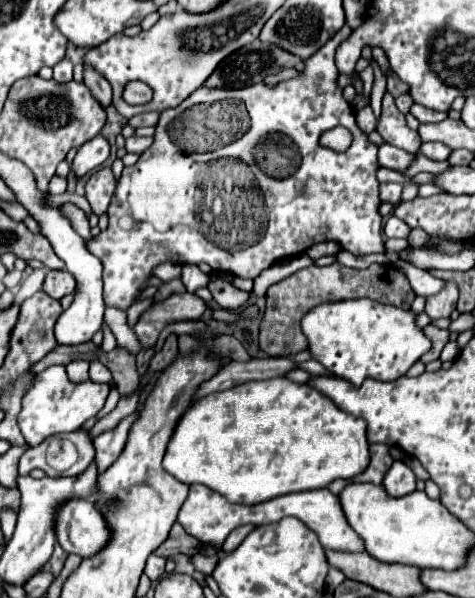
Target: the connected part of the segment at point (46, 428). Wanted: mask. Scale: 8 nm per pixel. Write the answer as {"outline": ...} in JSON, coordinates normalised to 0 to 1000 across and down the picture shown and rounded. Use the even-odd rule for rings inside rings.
{"outline":[[[105,612],[97,615],[93,622],[84,622],[76,632],[72,632],[72,645],[55,656],[51,669],[46,669],[46,689],[38,692],[38,712],[55,732],[55,739],[63,746],[76,746],[84,742],[93,732],[101,729],[114,729],[122,722],[152,722],[160,716],[168,716],[185,699],[202,696],[215,682],[219,682],[219,672],[227,666],[227,652],[232,645],[227,642],[206,642],[206,639],[194,639],[194,635],[181,635],[181,639],[147,639],[143,629],[139,629],[139,619],[135,612]]]}

